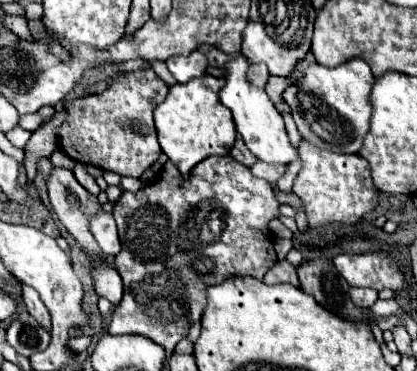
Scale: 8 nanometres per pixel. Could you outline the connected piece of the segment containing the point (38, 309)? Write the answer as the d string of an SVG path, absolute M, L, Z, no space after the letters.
M22 284L22 294L24 294L26 310L30 312L30 316L34 316L36 322L38 322L44 330L50 332L50 330L52 330L52 326L50 326L50 314L48 314L48 310L46 310L46 306L42 304L38 292L34 292L34 288Z

